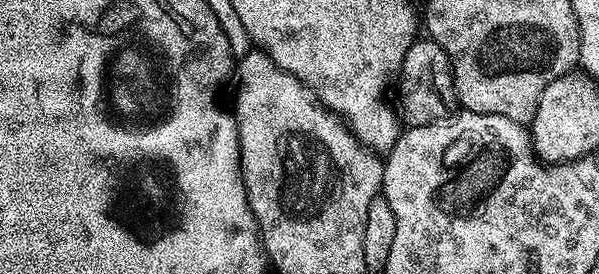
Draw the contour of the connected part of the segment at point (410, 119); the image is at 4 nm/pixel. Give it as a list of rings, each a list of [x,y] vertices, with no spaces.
[[[418,38],[413,41],[411,50],[403,57],[403,66],[395,77],[395,92],[397,88],[397,100],[395,99],[395,111],[400,123],[405,128],[418,128],[419,126],[431,126],[440,120],[448,120],[458,111],[457,91],[453,85],[453,67],[443,50],[434,40]]]

